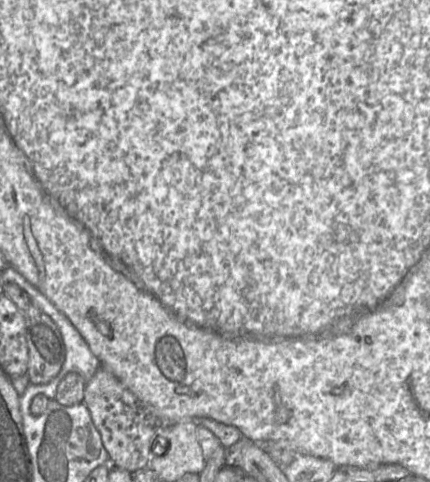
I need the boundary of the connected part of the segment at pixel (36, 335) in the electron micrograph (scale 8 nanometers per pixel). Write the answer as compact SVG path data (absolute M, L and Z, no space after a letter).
M31 300L22 313L26 325L29 382L46 384L57 376L65 359L60 331L52 319Z

